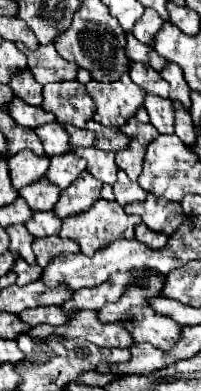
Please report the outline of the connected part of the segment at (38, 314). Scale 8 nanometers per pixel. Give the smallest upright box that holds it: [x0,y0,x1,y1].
[20,306,70,326]

